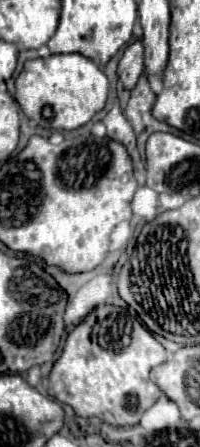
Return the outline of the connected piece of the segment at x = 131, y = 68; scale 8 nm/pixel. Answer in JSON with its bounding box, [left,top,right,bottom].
[117,42,145,90]

